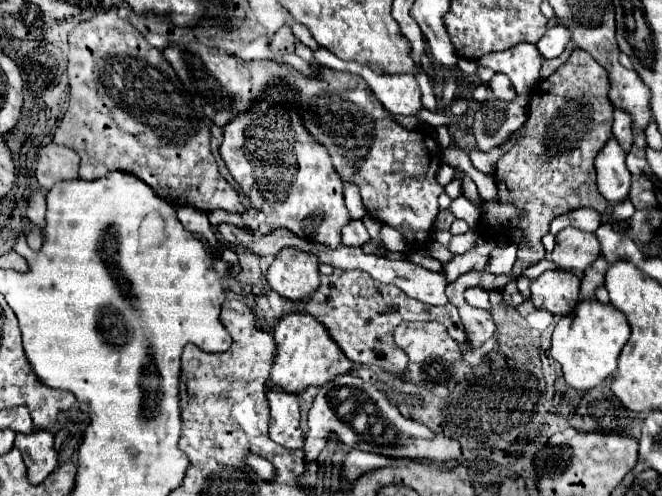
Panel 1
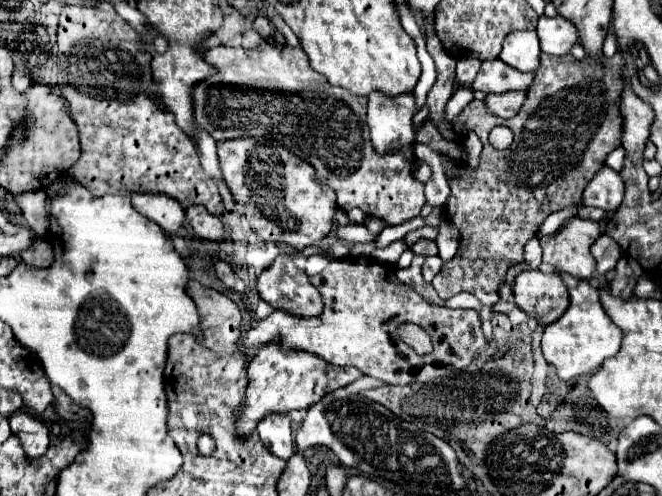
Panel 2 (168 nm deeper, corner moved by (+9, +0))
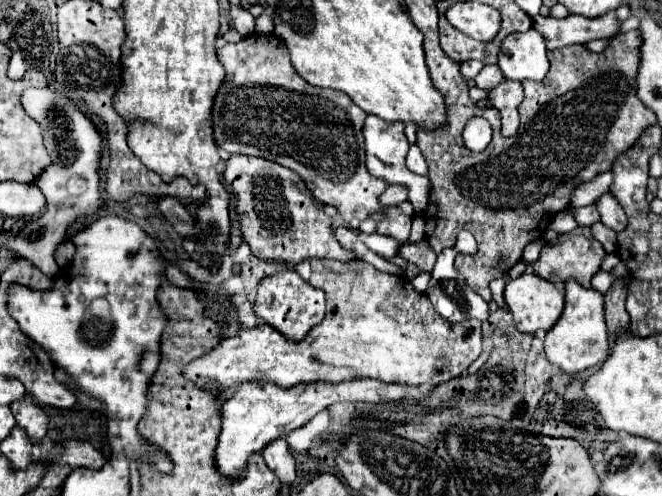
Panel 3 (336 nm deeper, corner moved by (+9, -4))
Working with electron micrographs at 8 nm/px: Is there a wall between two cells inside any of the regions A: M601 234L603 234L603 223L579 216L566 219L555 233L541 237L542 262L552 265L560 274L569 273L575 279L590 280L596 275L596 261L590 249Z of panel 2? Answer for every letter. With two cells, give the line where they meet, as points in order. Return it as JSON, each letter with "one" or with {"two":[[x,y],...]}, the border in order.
{"A":"one"}

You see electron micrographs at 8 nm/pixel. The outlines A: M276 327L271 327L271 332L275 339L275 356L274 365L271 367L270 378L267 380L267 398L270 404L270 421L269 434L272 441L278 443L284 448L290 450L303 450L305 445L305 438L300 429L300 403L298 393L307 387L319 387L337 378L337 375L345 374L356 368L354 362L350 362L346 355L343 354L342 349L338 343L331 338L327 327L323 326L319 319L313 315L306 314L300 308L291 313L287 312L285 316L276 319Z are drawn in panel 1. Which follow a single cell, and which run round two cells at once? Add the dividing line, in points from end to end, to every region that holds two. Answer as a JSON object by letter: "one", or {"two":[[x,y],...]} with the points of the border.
{"A":{"two":[[267,386],[282,389],[297,394]]}}

